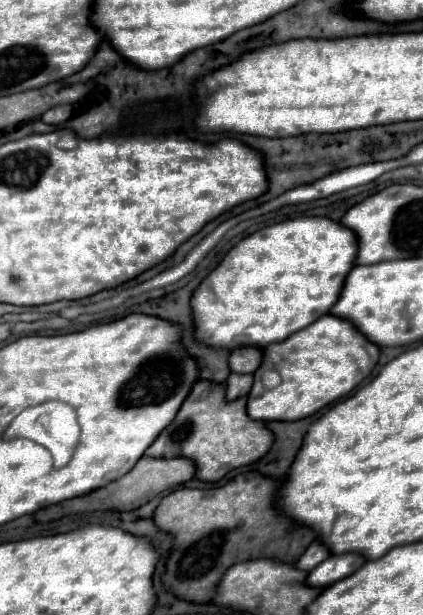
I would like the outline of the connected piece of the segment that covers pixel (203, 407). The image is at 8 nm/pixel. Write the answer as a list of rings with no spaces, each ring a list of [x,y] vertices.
[[[202,379],[194,385],[180,409],[178,417],[158,435],[146,449],[150,457],[178,457],[186,455],[196,463],[196,477],[202,481],[220,481],[230,469],[246,467],[262,459],[274,443],[274,433],[264,421],[254,421],[246,413],[246,397],[234,401],[226,399],[226,383]]]

